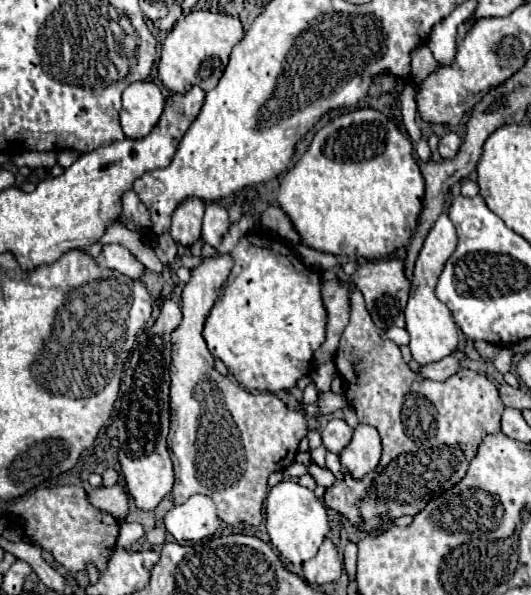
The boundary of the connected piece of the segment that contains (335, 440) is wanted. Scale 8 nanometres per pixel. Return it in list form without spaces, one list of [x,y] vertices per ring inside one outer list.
[[[334,417],[322,429],[322,444],[328,451],[332,451],[332,453],[340,453],[350,443],[352,433],[354,433],[354,429],[348,427],[348,423],[344,419]]]

